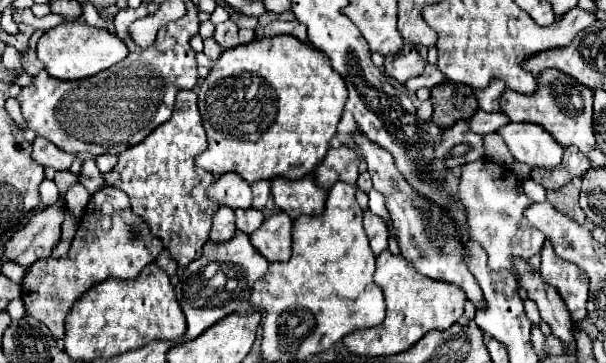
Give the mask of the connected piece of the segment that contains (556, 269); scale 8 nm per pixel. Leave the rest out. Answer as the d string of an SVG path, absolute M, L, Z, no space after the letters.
M550 242L542 246L542 264L540 276L546 284L558 290L560 298L570 310L574 322L586 318L586 300L588 300L588 278L586 274L572 262L556 258Z

